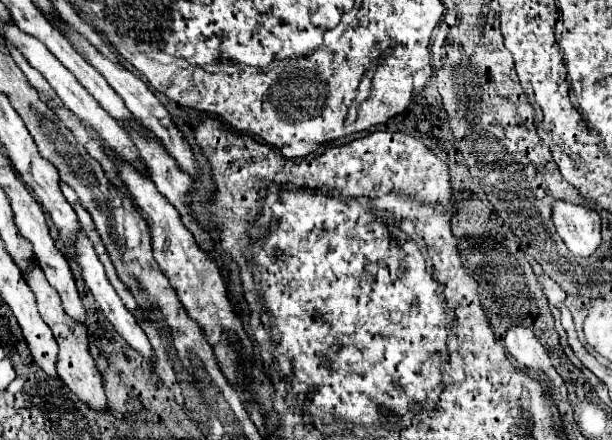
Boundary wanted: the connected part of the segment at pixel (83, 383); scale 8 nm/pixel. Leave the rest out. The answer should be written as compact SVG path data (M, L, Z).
M34 261L28 263L28 267L24 269L24 279L26 279L28 287L34 291L40 315L42 315L44 323L52 329L54 339L58 343L58 359L56 359L56 371L58 371L58 375L70 387L70 391L76 393L92 409L104 409L106 407L106 395L104 395L104 389L102 389L102 377L100 377L100 373L98 373L98 369L94 365L92 355L88 353L86 327L82 323L76 323L76 319L70 319L70 315L62 307L60 295L56 293L56 289L52 285L48 285L46 275L42 273L42 269L40 269L38 263L34 263Z

